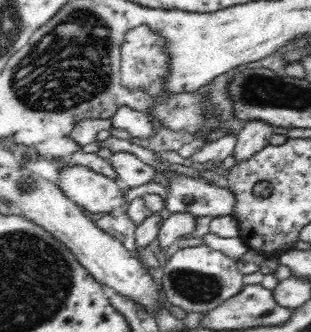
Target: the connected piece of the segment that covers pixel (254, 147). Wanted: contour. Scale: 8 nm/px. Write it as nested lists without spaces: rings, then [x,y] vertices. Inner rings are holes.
[[[248,121],[236,135],[236,146],[232,152],[235,164],[245,161],[268,145],[274,127],[266,121]]]

